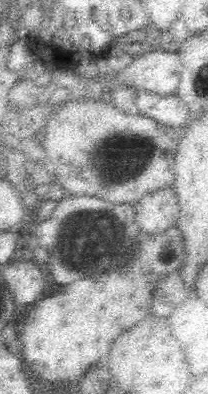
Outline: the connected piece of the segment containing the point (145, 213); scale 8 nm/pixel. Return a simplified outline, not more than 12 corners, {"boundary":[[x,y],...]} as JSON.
{"boundary":[[159,186],[135,204],[145,232],[167,230],[179,218],[172,186]]}

